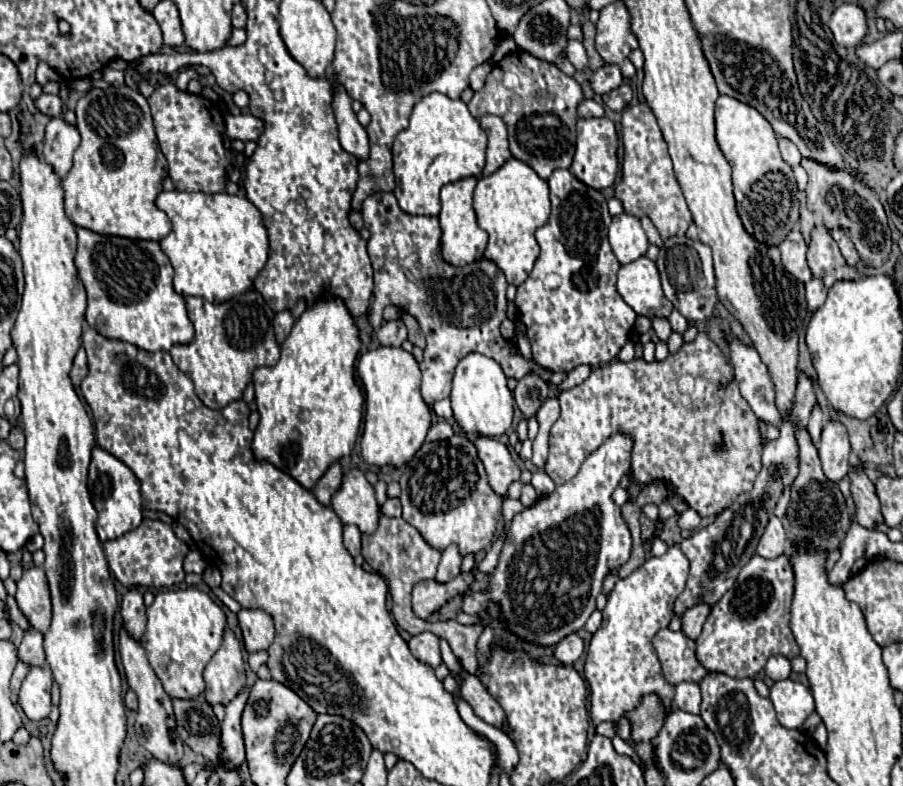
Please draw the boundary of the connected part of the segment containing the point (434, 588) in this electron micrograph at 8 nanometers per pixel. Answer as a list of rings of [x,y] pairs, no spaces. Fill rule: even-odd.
[[[473,568],[469,572],[461,572],[455,580],[445,582],[445,584],[437,582],[437,580],[421,580],[413,588],[413,612],[425,620],[451,598],[467,594],[475,580],[475,572],[477,572],[477,568]]]

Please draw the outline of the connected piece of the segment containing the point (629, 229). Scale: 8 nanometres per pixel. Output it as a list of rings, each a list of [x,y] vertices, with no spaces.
[[[631,214],[613,216],[611,228],[609,228],[609,242],[621,264],[629,264],[641,258],[649,246],[647,234],[641,228],[639,218]]]

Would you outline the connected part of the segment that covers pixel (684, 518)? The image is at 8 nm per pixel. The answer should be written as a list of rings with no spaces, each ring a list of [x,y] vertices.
[[[685,510],[683,514],[680,514],[679,527],[681,529],[691,530],[698,526],[701,522],[701,516],[695,512],[695,510]]]

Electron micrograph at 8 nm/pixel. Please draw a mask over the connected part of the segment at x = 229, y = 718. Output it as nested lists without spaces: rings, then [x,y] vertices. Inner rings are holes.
[[[241,690],[227,706],[225,706],[225,718],[221,724],[221,736],[223,736],[223,752],[235,760],[235,768],[241,766],[245,760],[245,746],[243,746],[243,732],[241,732],[241,714],[247,704],[249,690]]]

